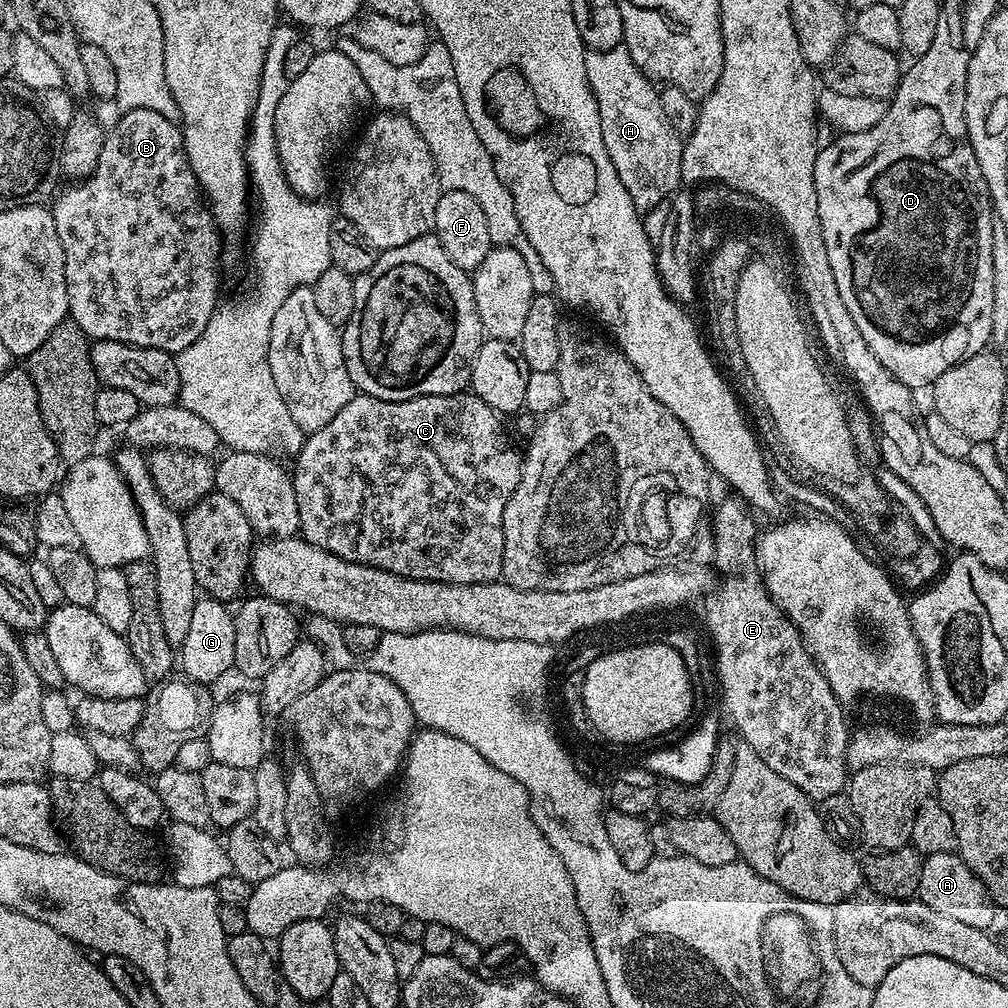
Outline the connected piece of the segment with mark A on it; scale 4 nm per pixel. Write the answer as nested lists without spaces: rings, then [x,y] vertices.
[[[943,852],[933,856],[923,857],[922,878],[918,899],[930,910],[938,910],[938,914],[949,918],[955,918],[957,922],[963,922],[966,926],[974,926],[985,930],[991,929],[995,922],[998,909],[986,886],[966,866],[966,862],[956,852]]]

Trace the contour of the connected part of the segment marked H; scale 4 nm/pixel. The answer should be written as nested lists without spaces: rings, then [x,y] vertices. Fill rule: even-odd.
[[[619,46],[605,52],[588,50],[584,53],[584,61],[586,78],[602,118],[606,150],[637,212],[647,214],[654,206],[665,203],[669,199],[667,196],[671,197],[682,183],[682,137],[666,120],[660,93],[653,81],[630,58],[627,48]]]

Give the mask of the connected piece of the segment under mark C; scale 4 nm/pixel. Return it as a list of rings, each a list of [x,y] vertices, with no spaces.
[[[468,390],[455,392],[452,396],[419,396],[409,400],[383,400],[363,394],[353,396],[342,410],[338,410],[338,414],[334,414],[334,418],[330,418],[330,422],[326,422],[326,426],[322,426],[322,430],[307,433],[304,445],[295,453],[296,469],[293,467],[290,475],[294,498],[298,498],[299,535],[338,558],[380,568],[411,580],[433,580],[443,584],[491,584],[499,581],[504,570],[502,514],[506,514],[506,502],[510,502],[518,486],[522,467],[521,449],[512,445],[500,420],[503,419],[493,408]]]

